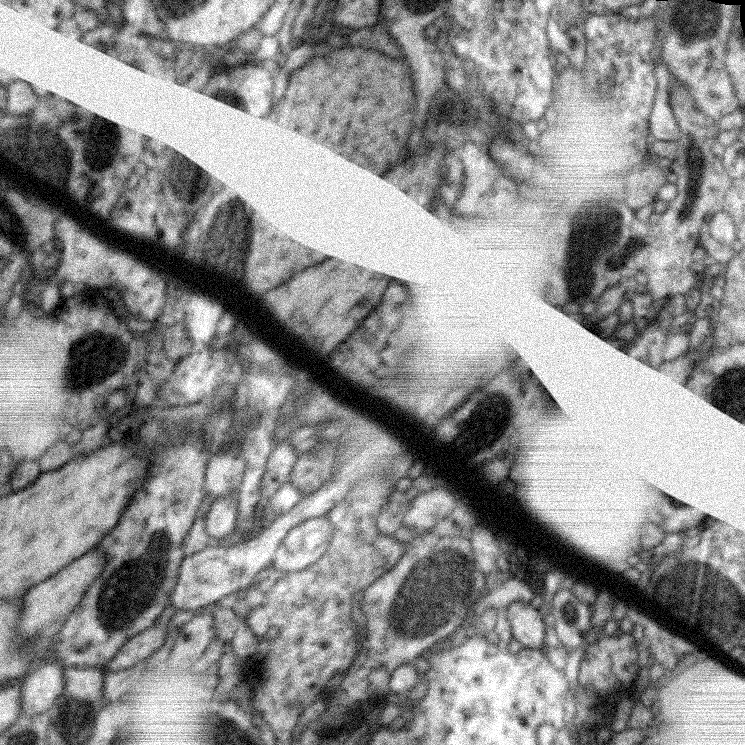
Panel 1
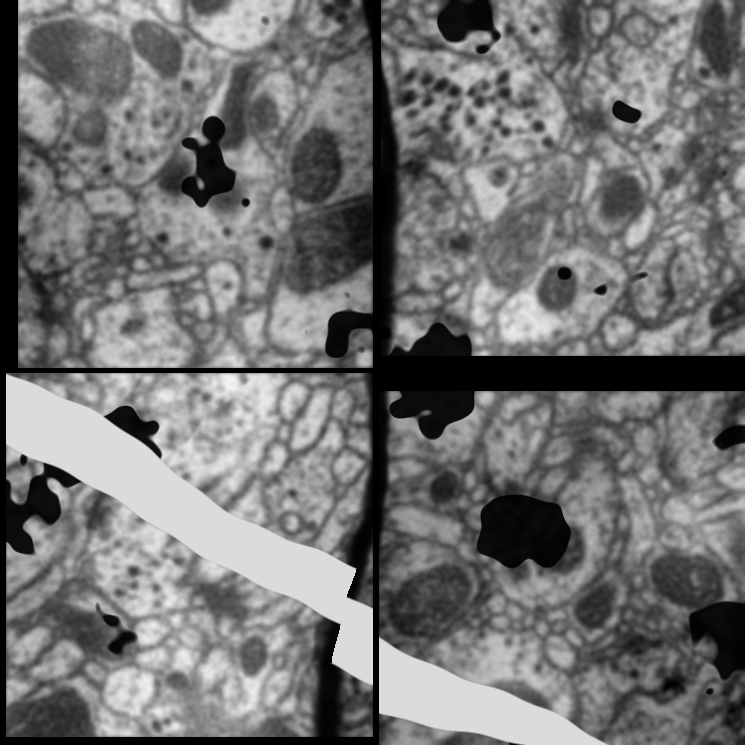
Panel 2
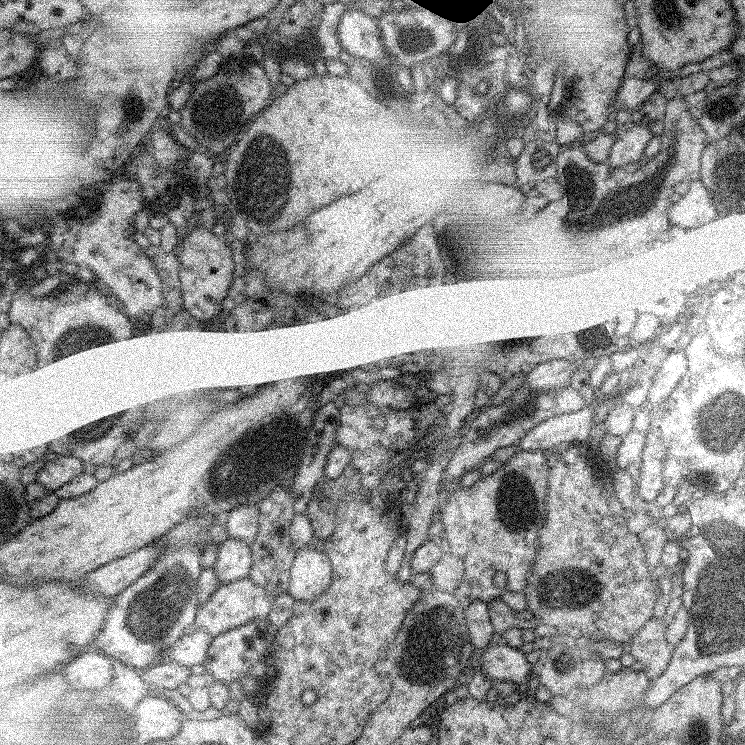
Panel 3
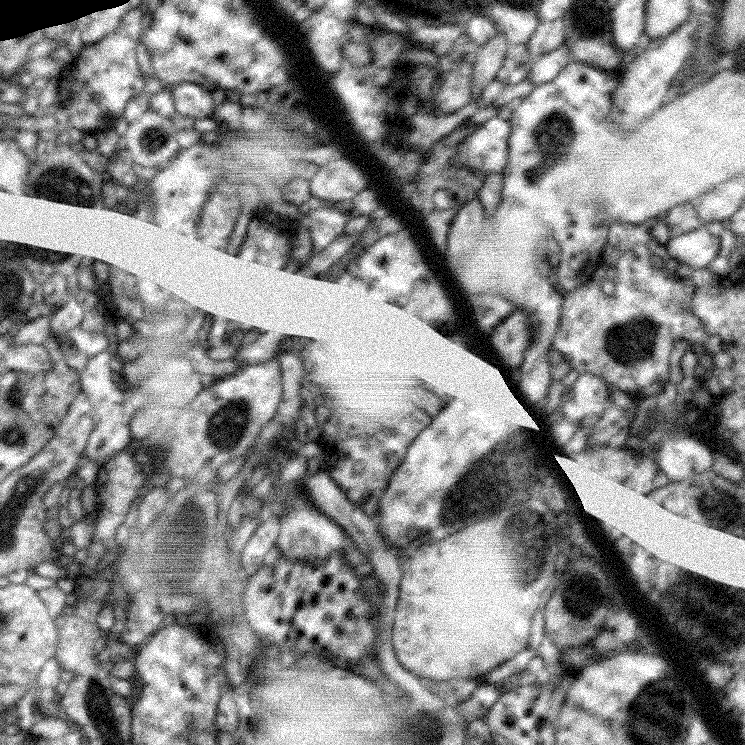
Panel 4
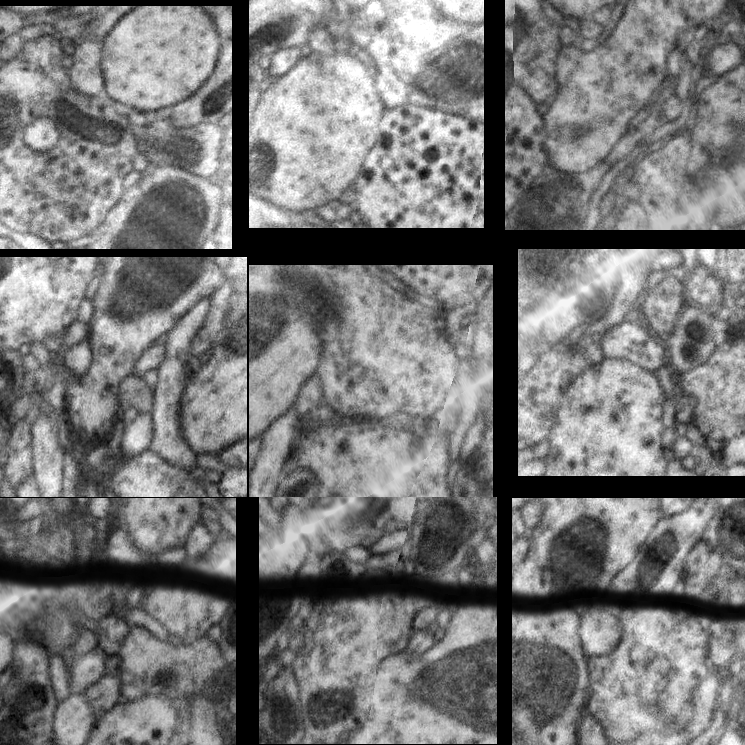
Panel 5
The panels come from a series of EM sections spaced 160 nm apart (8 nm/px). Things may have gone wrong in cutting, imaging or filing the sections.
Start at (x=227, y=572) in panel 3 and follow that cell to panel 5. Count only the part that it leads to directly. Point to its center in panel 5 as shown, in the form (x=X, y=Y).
(x=279, y=440)

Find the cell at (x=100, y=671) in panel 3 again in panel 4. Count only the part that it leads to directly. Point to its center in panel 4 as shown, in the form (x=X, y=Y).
(x=626, y=19)

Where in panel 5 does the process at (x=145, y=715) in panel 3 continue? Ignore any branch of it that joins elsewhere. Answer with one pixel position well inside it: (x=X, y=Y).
(x=74, y=722)

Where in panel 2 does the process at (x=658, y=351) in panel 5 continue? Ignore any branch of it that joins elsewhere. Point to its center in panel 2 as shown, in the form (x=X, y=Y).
(x=619, y=331)

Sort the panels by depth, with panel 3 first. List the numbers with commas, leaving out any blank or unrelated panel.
3, 1, 4, 2, 5

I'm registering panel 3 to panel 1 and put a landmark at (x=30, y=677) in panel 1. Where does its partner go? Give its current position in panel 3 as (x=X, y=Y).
(x=65, y=663)

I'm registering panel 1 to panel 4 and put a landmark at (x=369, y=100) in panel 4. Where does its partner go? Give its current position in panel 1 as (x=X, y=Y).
(x=297, y=646)

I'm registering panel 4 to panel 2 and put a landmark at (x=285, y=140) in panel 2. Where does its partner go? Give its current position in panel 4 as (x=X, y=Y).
(x=553, y=574)

